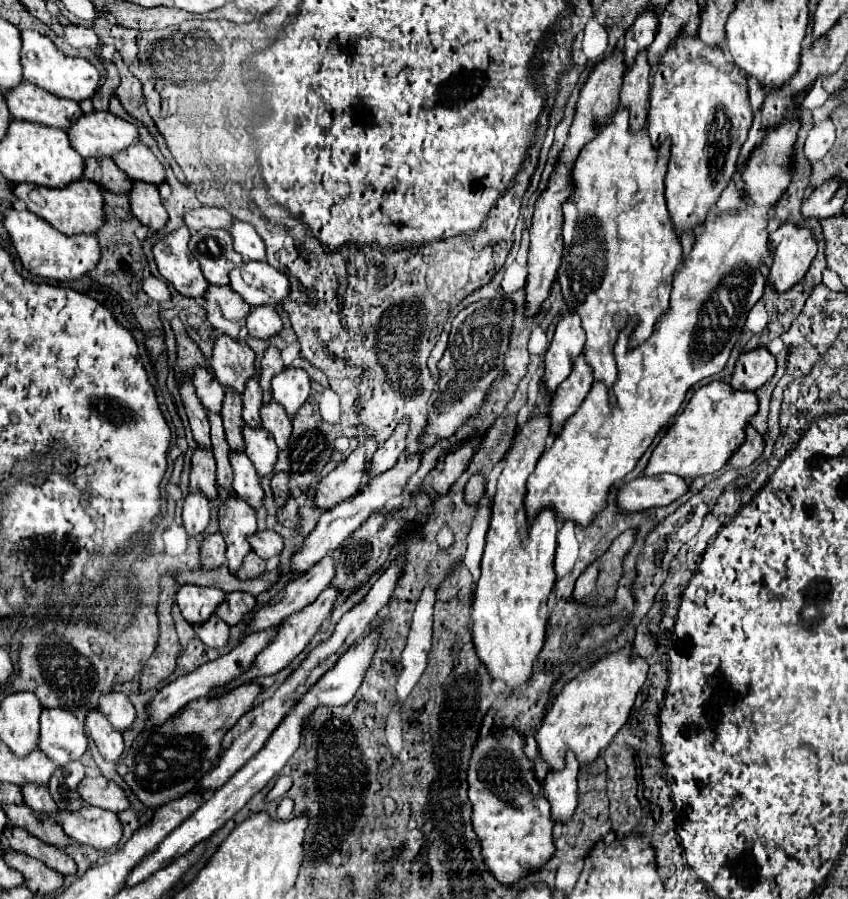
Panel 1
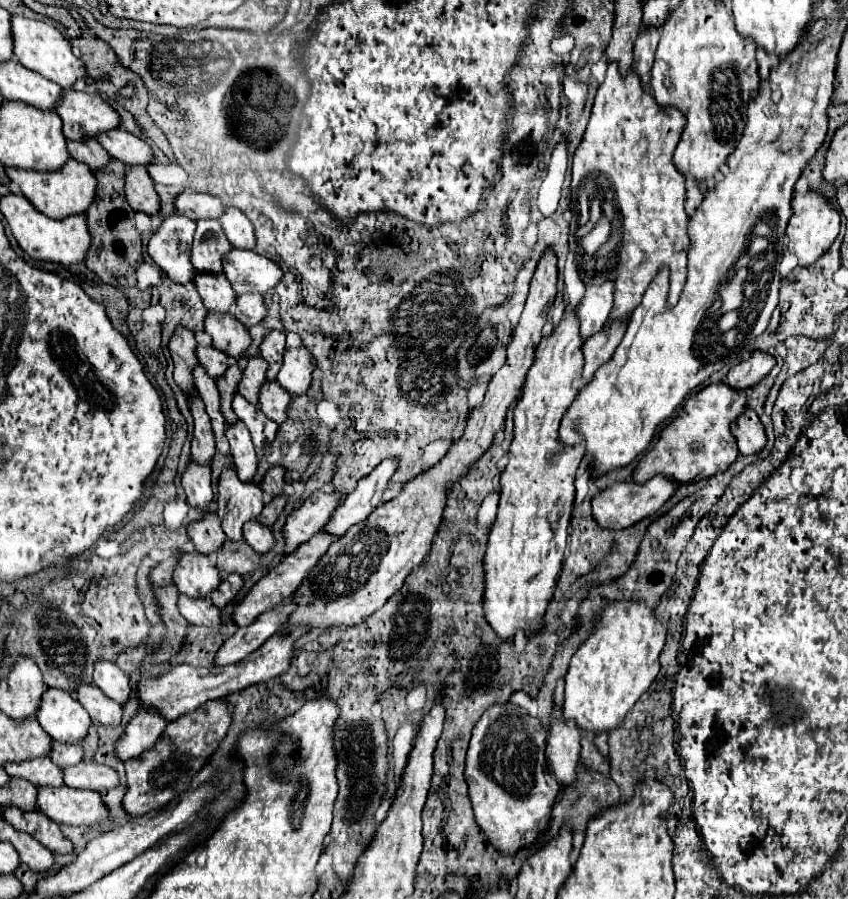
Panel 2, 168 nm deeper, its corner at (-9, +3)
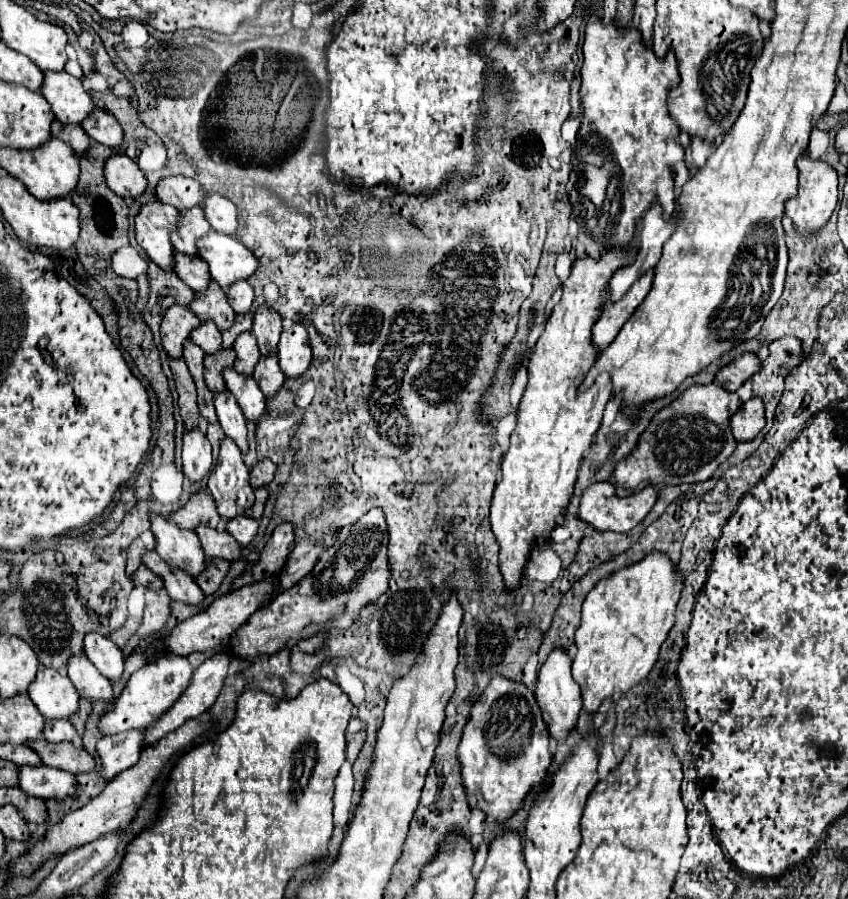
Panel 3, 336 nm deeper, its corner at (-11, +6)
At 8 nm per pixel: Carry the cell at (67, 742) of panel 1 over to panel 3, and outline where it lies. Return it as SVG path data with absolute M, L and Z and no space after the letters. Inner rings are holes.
M52 668L38 670L36 680L28 688L28 696L44 720L70 720L80 708L80 696L70 678Z

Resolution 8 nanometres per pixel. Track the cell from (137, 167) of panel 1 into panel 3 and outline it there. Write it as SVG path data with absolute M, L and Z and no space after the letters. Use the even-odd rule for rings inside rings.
M96 108L84 122L82 122L82 128L86 130L86 134L94 140L94 142L100 142L104 146L110 146L110 148L120 148L122 140L124 140L124 130L122 126L118 124L118 120L110 114L110 112L104 112L100 108Z

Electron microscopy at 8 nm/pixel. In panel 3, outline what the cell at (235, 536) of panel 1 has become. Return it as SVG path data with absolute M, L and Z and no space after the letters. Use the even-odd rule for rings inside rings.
M226 438L220 446L218 462L208 478L208 490L214 496L220 516L228 520L242 516L254 504L254 488L250 486L248 466L230 438Z

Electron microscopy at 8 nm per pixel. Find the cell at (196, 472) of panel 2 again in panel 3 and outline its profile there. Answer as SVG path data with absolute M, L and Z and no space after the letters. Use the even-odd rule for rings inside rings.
M200 430L184 432L182 464L184 464L184 476L190 482L200 482L208 476L212 468L212 446Z

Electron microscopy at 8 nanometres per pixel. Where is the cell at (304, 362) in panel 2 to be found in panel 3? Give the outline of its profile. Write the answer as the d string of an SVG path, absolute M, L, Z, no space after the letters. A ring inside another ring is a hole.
M302 324L288 326L278 342L278 358L280 358L280 370L290 378L300 378L310 362L312 362L312 350L308 342L308 332Z

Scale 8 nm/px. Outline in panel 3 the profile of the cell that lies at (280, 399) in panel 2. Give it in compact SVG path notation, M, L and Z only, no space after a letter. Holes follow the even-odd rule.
M276 356L260 358L252 378L258 382L258 386L260 386L260 390L264 392L266 398L276 396L276 392L280 392L280 388L284 386L284 380L286 380L286 376L282 374L282 370L278 366L278 358Z

